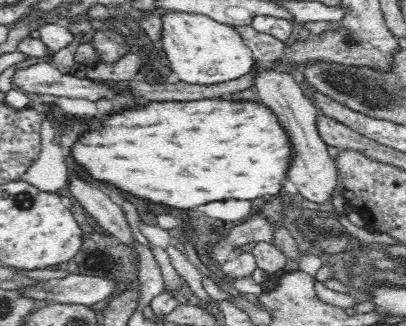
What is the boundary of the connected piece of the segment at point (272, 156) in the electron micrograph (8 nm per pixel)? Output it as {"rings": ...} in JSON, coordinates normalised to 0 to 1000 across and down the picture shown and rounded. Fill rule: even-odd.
{"rings":[[[562,298],[374,316],[345,340],[276,353],[251,408],[202,414],[202,426],[177,451],[177,475],[222,537],[232,537],[232,549],[266,555],[384,623],[468,641],[517,617],[621,617],[685,598],[695,555],[709,537],[724,457],[709,402],[695,396],[690,365],[660,322],[635,310],[576,310]]]}

